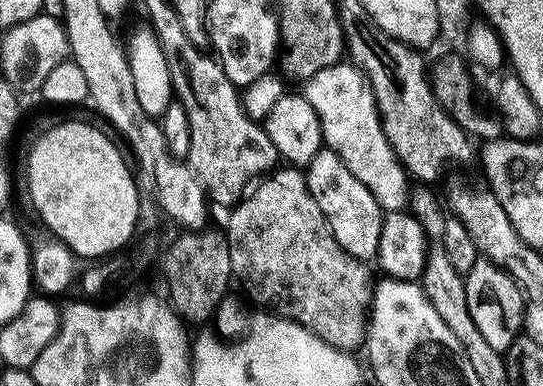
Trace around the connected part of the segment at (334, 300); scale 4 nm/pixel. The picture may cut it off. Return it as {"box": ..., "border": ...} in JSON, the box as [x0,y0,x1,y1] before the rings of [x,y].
{"box":[224,167,372,351],"border":[[[298,167],[282,168],[286,169],[268,174],[250,194],[247,192],[229,210],[231,213],[226,221],[224,240],[230,252],[231,274],[237,280],[238,277],[242,280],[247,295],[256,304],[263,305],[266,308],[263,310],[295,321],[332,347],[354,351],[357,345],[359,348],[363,344],[366,335],[372,296],[372,280],[366,270],[367,262],[352,256],[344,251],[344,247],[340,247],[340,243],[336,243],[320,207],[316,207],[316,199],[312,199],[308,191],[303,170]]]}

